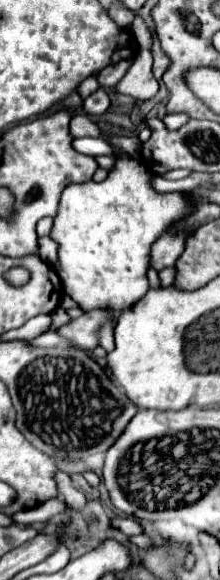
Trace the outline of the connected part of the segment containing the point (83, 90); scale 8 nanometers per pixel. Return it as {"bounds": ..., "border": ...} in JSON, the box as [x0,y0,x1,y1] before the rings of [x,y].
{"bounds":[77,76,99,100],"border":[[[91,76],[91,77],[88,77],[87,79],[83,80],[79,84],[77,91],[78,91],[79,96],[84,100],[90,94],[95,92],[98,88],[99,88],[99,83],[98,83],[96,77]]]}

